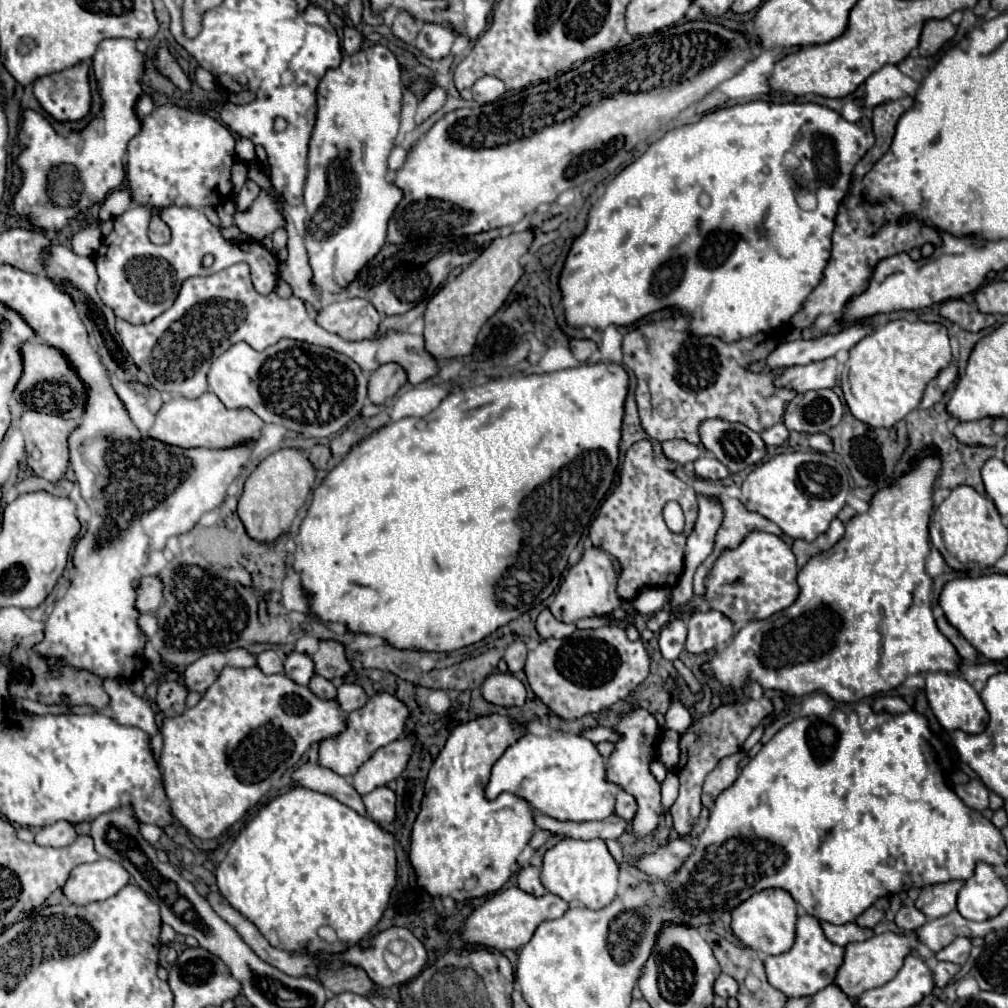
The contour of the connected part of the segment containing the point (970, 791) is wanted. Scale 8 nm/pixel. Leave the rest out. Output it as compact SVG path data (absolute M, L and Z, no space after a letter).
M971 780L969 784L955 786L955 792L973 810L983 812L985 808L989 808L989 790L979 780Z

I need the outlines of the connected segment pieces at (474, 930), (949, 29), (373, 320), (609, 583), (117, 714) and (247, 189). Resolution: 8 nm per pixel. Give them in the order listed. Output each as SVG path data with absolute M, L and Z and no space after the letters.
M517 886L505 888L503 892L497 892L491 898L487 898L487 902L483 906L473 910L473 914L465 920L463 938L469 944L479 944L479 946L487 946L487 948L519 950L521 946L525 946L531 940L535 928L543 920L561 918L567 910L569 910L569 904L555 894L547 892L545 896L537 898L537 896L531 896L523 890L519 890Z
M945 18L945 20L929 20L923 28L921 34L921 44L919 52L921 56L933 56L941 50L941 46L955 36L955 26Z
M339 298L325 306L315 320L325 330L349 342L375 338L381 324L381 316L375 306L363 298Z
M585 548L581 560L569 568L565 580L561 582L555 600L549 610L559 622L577 622L589 616L609 616L613 610L621 608L623 600L617 596L617 580L621 574L621 564L603 548Z
M107 678L103 682L105 692L109 694L111 702L109 702L109 710L111 710L111 718L117 724L123 726L135 726L141 728L143 732L147 732L149 736L157 734L157 724L155 724L155 716L149 708L149 702L145 698L135 696L125 680L117 680L117 678Z
M247 180L243 190L237 194L237 200L235 200L237 210L247 210L253 204L253 200L259 196L259 192L261 192L261 188L253 180Z

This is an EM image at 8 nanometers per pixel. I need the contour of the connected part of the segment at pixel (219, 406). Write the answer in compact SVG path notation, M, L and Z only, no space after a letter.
M205 392L195 400L185 396L175 396L167 400L157 412L155 424L151 426L147 436L179 448L229 448L243 442L257 442L261 438L263 424L265 422L259 420L259 416L255 416L249 408L227 410L213 392Z

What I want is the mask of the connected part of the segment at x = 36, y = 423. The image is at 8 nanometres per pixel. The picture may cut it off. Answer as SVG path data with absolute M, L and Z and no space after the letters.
M25 412L21 416L21 432L25 436L27 462L39 478L45 478L47 482L57 482L65 478L65 472L71 466L67 438L75 428L77 428L75 420L59 420L59 416L47 416L39 412Z

